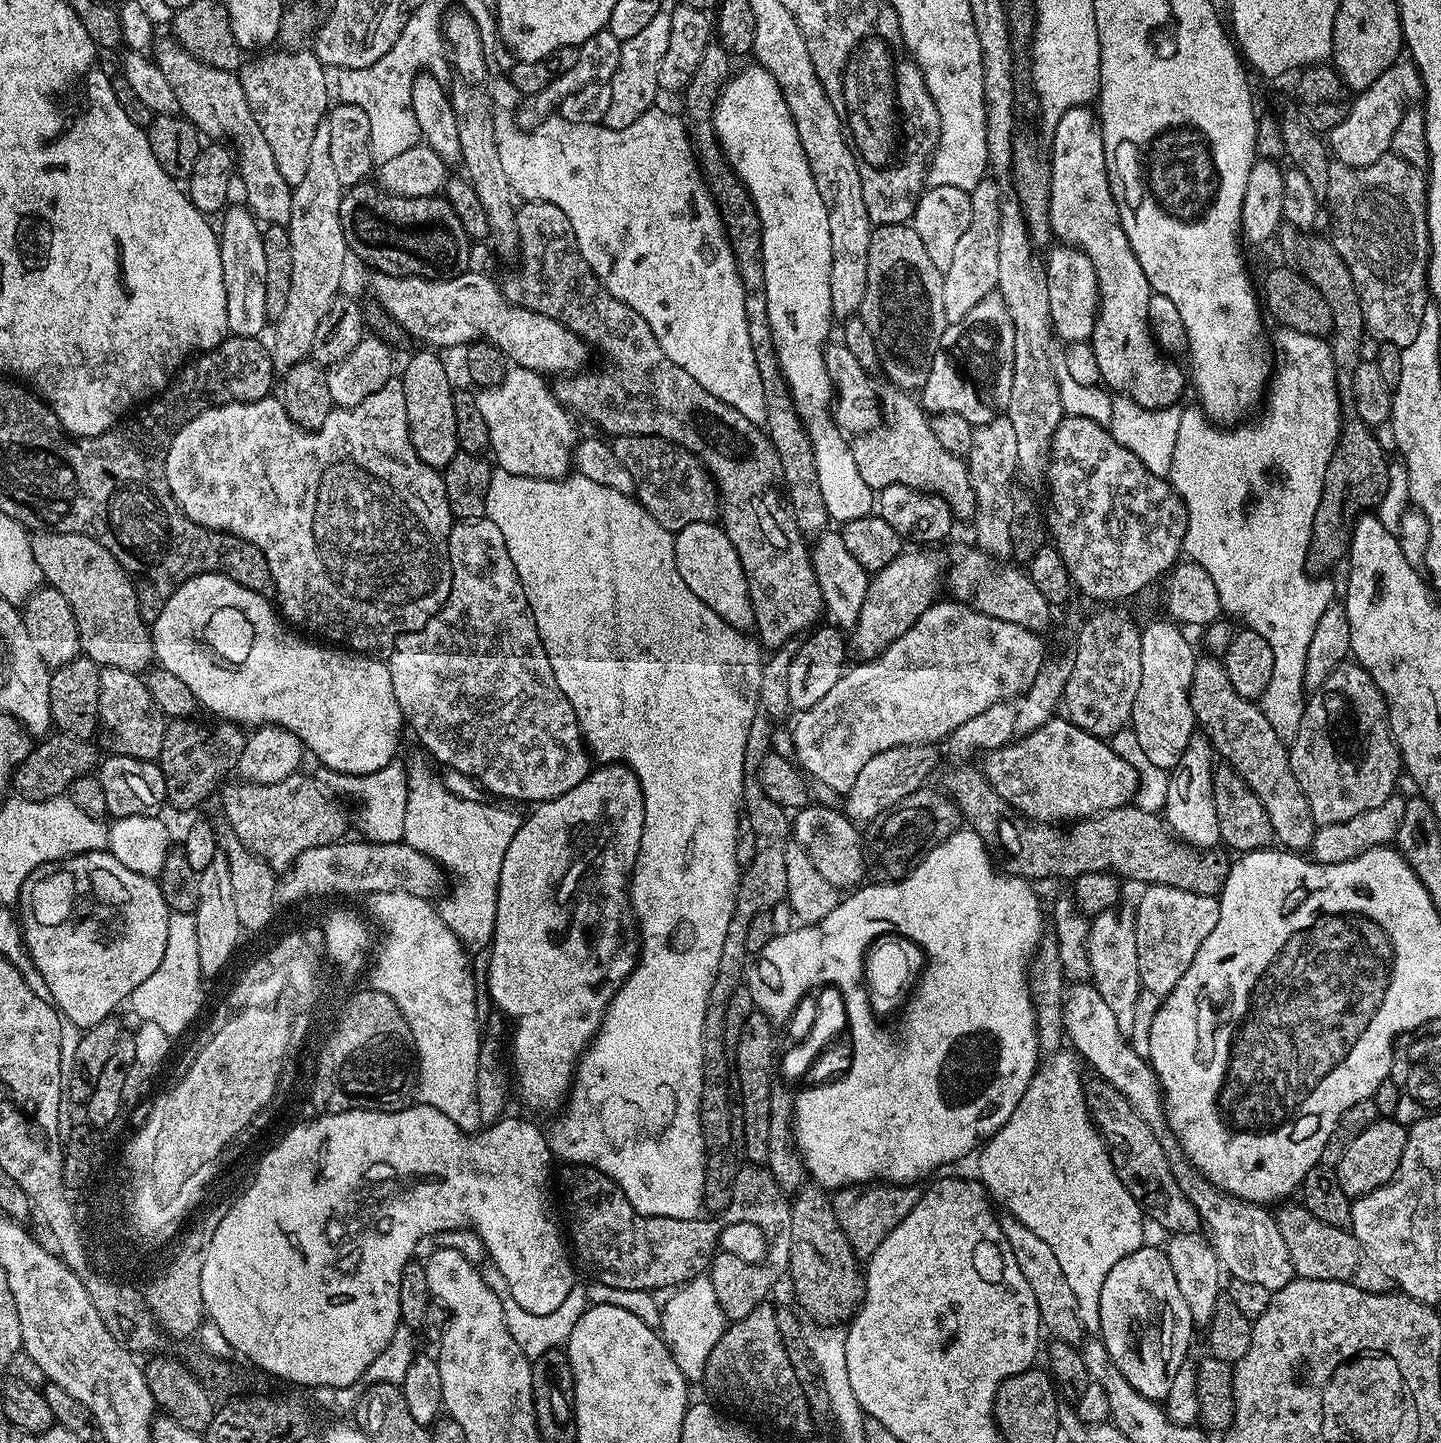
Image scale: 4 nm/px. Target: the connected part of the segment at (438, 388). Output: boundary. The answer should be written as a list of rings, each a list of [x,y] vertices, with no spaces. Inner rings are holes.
[[[420,350],[408,360],[402,379],[406,394],[406,418],[410,442],[426,462],[426,466],[442,470],[454,458],[460,447],[454,426],[454,385],[448,377],[448,368],[439,360],[437,353],[432,350]]]

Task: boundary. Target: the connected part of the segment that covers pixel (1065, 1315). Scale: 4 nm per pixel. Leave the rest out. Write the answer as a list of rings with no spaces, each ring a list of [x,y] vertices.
[[[1007,1214],[999,1217],[1002,1234],[1006,1234],[1006,1242],[1010,1242],[1010,1251],[1018,1258],[1018,1270],[1030,1282],[1030,1290],[1034,1290],[1034,1302],[1038,1302],[1038,1314],[1045,1333],[1049,1337],[1064,1340],[1067,1344],[1076,1344],[1081,1339],[1082,1329],[1076,1313],[1076,1299],[1066,1283],[1064,1268],[1058,1266],[1058,1258],[1054,1258],[1054,1250],[1034,1234],[1034,1230],[1022,1226],[1014,1217]]]

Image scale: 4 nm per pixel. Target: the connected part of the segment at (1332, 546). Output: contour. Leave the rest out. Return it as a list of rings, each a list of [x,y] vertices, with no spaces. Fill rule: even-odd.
[[[1349,415],[1341,423],[1340,437],[1336,443],[1336,454],[1328,463],[1322,498],[1314,514],[1312,544],[1308,548],[1307,571],[1324,574],[1327,568],[1343,561],[1348,555],[1348,545],[1352,543],[1352,531],[1358,517],[1375,509],[1382,502],[1387,488],[1387,468],[1389,453],[1380,445],[1375,431],[1362,418]]]

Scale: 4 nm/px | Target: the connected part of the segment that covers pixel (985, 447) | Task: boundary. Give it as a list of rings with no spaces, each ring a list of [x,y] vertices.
[[[1001,414],[988,424],[973,427],[972,451],[967,461],[968,473],[972,479],[976,494],[975,547],[987,554],[989,558],[996,556],[1011,557],[1010,518],[1014,511],[1012,493],[1016,476],[1018,477],[1018,441],[1014,434],[1014,426],[1010,426],[1007,415]]]

